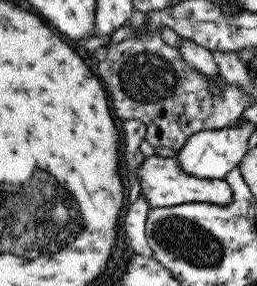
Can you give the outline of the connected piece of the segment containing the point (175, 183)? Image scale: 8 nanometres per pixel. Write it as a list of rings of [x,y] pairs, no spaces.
[[[148,156],[144,163],[134,171],[134,176],[140,180],[140,194],[148,200],[152,208],[170,207],[182,203],[214,203],[216,205],[230,205],[234,201],[234,194],[230,184],[222,179],[202,179],[188,175],[178,164],[176,158]]]

